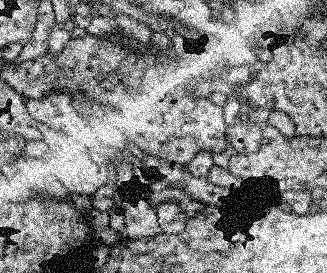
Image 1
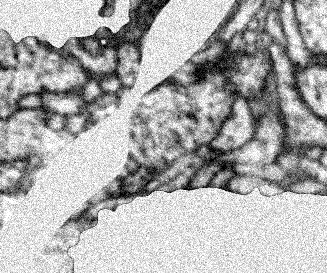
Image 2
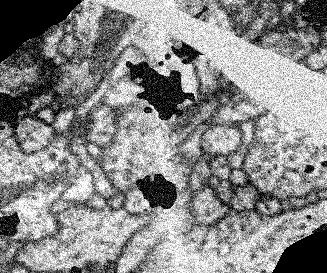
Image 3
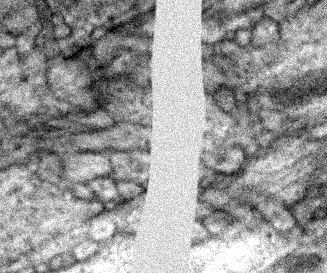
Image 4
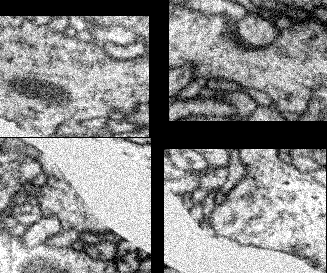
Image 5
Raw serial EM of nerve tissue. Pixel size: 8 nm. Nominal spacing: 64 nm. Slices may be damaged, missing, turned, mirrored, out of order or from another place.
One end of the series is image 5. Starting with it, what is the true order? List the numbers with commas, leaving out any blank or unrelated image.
5, 4, 3, 2, 1

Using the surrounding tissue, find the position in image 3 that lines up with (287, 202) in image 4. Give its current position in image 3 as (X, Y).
(113, 266)

